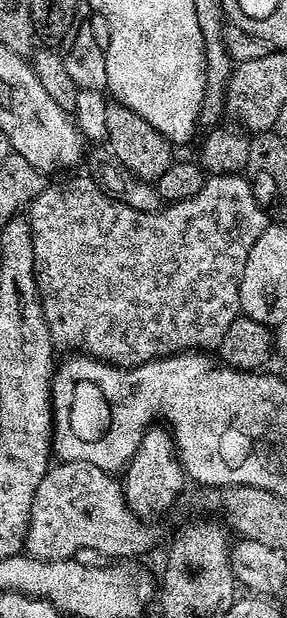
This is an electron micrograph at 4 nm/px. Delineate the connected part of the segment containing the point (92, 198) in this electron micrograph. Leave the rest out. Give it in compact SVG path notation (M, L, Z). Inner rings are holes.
M81 174L81 176L69 175L67 178L60 178L57 184L49 183L43 190L42 194L38 194L38 198L34 198L32 203L26 209L26 219L30 226L30 234L32 235L32 245L34 246L34 266L36 267L36 285L38 286L38 294L40 295L40 305L42 306L42 314L46 318L46 326L50 332L50 338L53 345L57 349L72 348L73 353L83 354L85 356L94 356L98 360L107 360L110 364L118 364L122 368L135 368L138 364L145 364L151 360L158 360L162 356L177 356L180 352L195 352L197 350L208 350L219 345L222 334L226 334L226 330L230 330L230 322L234 322L237 316L241 315L240 311L240 279L242 278L242 270L246 270L246 262L250 258L250 250L254 250L254 242L269 226L270 216L266 211L265 205L254 194L254 190L250 186L247 175L244 174L222 174L221 176L209 175L204 181L202 190L198 190L198 194L194 194L194 198L186 198L169 203L167 206L161 207L158 212L143 212L142 210L134 210L130 206L126 206L122 202L118 202L114 198L110 198L107 192L101 190L100 187L92 181L91 176Z

